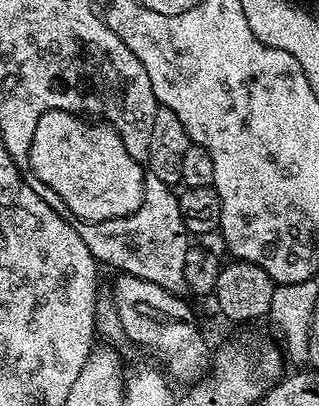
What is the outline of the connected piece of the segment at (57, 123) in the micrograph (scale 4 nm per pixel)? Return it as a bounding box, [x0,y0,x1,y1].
[28,109,147,222]

